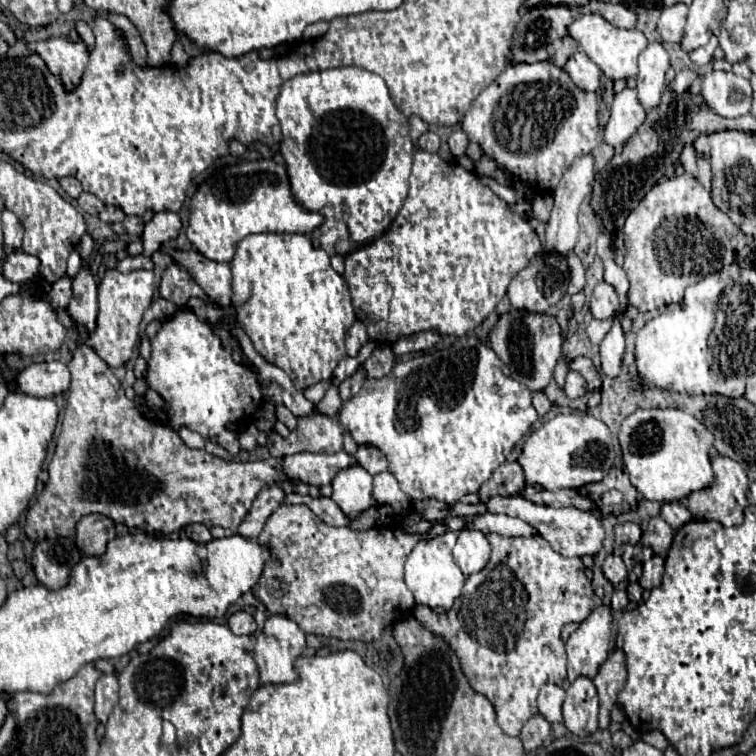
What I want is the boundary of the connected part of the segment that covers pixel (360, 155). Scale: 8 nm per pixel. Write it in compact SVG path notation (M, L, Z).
M339 67L297 75L281 87L277 119L283 131L281 155L287 163L293 197L305 209L325 215L325 223L311 233L313 243L321 245L329 255L347 255L357 245L385 233L407 197L413 157L407 117L393 105L385 81L361 67Z

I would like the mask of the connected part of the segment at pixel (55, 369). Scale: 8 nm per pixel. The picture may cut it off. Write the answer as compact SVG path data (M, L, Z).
M61 361L33 363L17 375L19 389L33 397L55 397L67 391L69 381L69 369Z

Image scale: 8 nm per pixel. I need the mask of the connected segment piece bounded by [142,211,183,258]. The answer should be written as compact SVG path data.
M171 211L155 213L143 231L142 254L151 258L161 243L171 241L179 235L181 227L183 227L183 223L181 223L181 217L177 213L171 213Z

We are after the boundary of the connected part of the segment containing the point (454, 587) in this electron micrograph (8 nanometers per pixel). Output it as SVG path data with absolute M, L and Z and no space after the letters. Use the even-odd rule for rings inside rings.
M447 531L431 539L419 539L413 551L409 553L405 561L405 583L413 591L417 605L427 605L431 609L437 609L437 607L451 609L453 601L461 595L461 589L465 585L465 575L453 563L453 557L451 557L451 549L460 532Z

